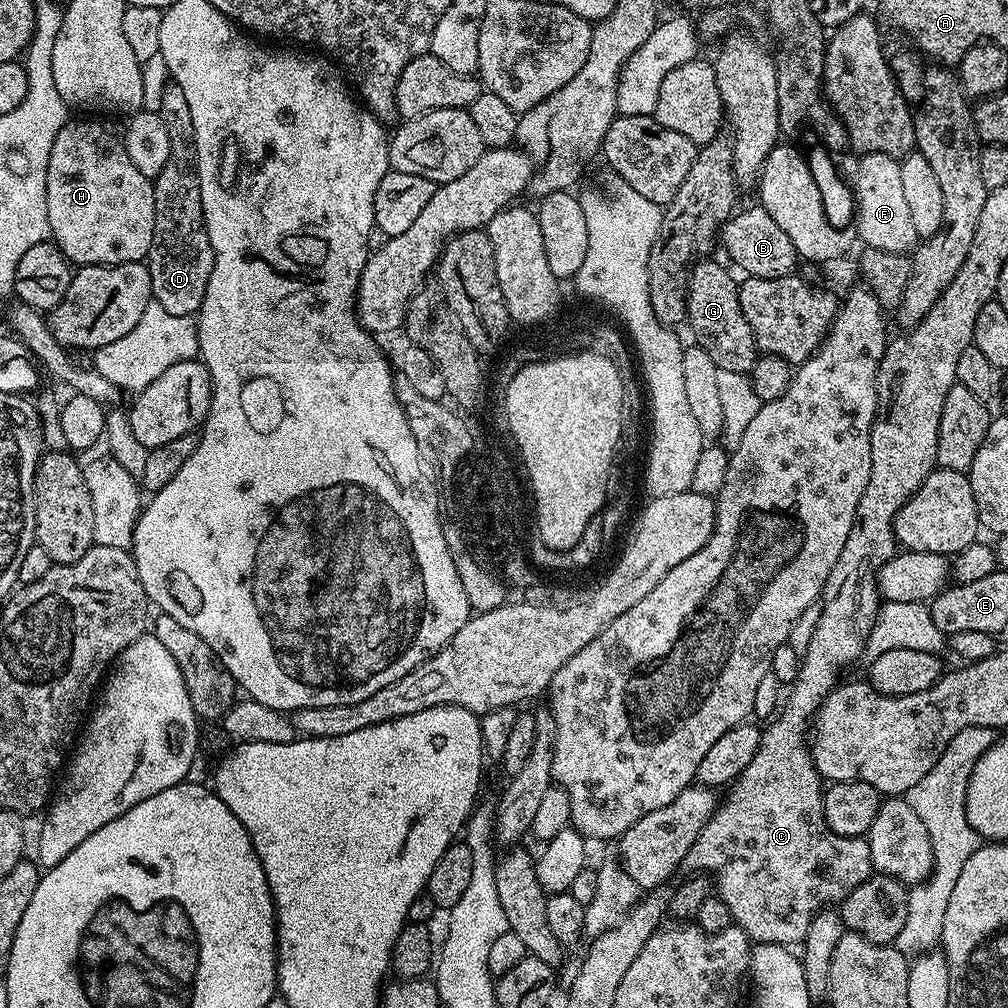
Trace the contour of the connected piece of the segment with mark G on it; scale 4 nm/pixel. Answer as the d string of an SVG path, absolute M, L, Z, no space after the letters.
M705 258L692 265L688 274L688 296L686 324L692 327L696 335L695 343L714 358L714 362L722 370L734 370L745 374L752 371L758 355L756 339L750 330L750 322L746 322L746 314L742 314L740 305L740 290L737 277L732 277L720 264L715 264L715 259Z

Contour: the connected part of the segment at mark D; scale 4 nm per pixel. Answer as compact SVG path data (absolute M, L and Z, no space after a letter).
M168 82L161 90L158 111L170 134L170 158L154 178L154 238L146 263L150 270L155 303L170 314L179 317L192 316L199 311L205 298L208 279L216 261L202 214L202 194L196 169L194 122L190 119L186 94L182 94L175 82Z

